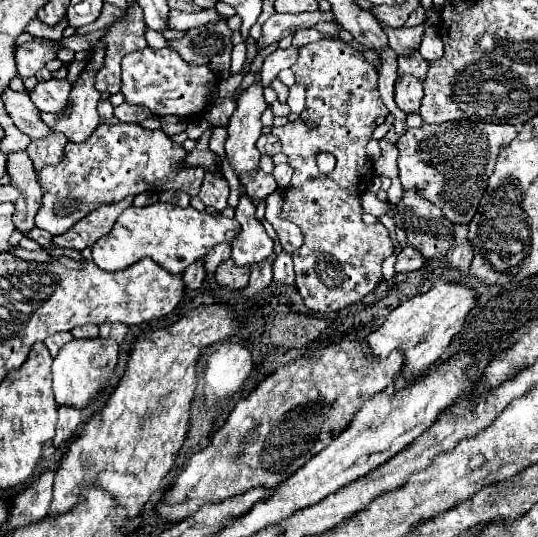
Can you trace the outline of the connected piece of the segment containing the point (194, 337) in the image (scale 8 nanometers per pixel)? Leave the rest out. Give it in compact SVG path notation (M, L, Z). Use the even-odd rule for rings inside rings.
M209 306L209 308L197 308L189 314L185 314L177 324L147 334L139 338L131 350L131 360L127 366L125 376L121 378L117 390L111 394L107 406L93 414L81 434L71 442L69 452L61 460L61 466L55 474L53 484L53 500L47 512L47 520L71 512L71 508L79 502L83 502L81 492L87 488L103 488L109 492L119 508L127 512L127 520L133 520L143 504L149 500L149 496L159 488L159 482L167 476L169 468L175 462L175 454L179 452L189 424L189 404L195 392L195 360L201 354L201 348L225 342L229 336L237 332L239 324L235 320L235 314L229 308L223 306Z

